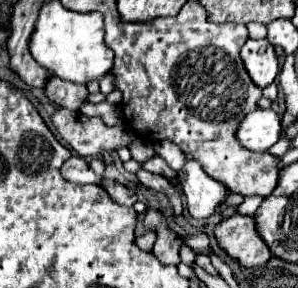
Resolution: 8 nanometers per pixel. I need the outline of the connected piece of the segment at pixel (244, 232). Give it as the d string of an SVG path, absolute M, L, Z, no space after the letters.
M232 215L214 227L218 245L244 267L264 265L272 253L258 235L254 215Z

